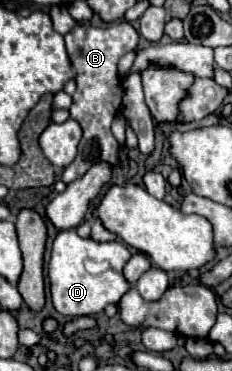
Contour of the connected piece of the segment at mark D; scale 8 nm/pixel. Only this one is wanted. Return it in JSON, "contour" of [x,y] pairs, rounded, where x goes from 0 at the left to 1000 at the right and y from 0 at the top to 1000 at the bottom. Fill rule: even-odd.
{"contour":[[[323,620],[254,625],[220,668],[220,701],[211,701],[211,733],[203,733],[211,765],[220,765],[220,814],[237,836],[272,852],[332,857],[332,852],[392,852],[392,846],[444,841],[461,819],[504,819],[513,803],[565,771],[530,749],[530,712],[556,695],[565,695],[556,668],[513,647],[427,658],[427,652],[401,652],[392,642],[341,642]],[[435,701],[461,701],[470,712]]]}

